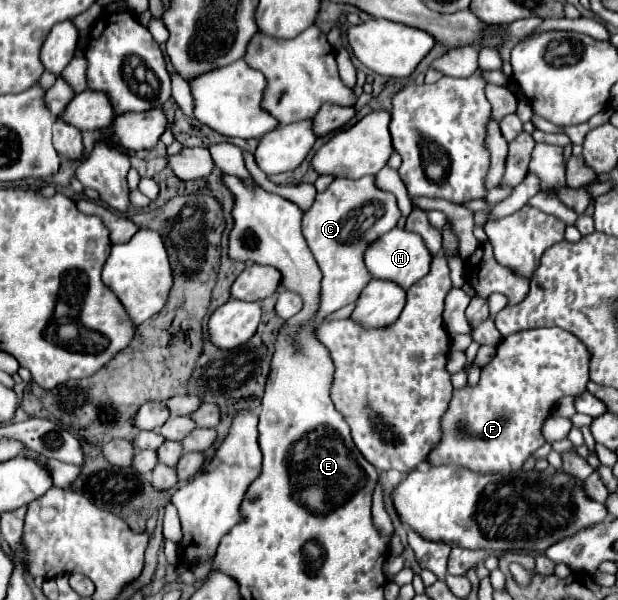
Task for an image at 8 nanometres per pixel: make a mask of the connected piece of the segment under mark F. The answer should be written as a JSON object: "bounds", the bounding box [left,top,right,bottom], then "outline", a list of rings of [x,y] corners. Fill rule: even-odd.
{"bounds":[428,328,592,474],"outline":[[[562,328],[522,330],[504,338],[496,348],[496,356],[486,366],[482,366],[480,382],[476,386],[466,384],[464,388],[454,390],[452,402],[444,412],[444,418],[440,418],[442,438],[428,454],[428,464],[464,466],[474,472],[492,474],[520,470],[526,458],[546,442],[542,436],[542,426],[546,418],[550,418],[556,402],[564,396],[586,392],[590,358],[592,354],[588,354],[584,342]]]}

